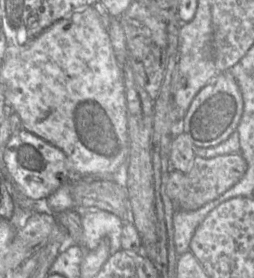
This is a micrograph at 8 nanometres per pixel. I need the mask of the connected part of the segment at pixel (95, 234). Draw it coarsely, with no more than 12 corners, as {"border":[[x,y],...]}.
{"border":[[78,208],[83,248],[103,238],[110,254],[121,250],[123,221],[99,208]]}

